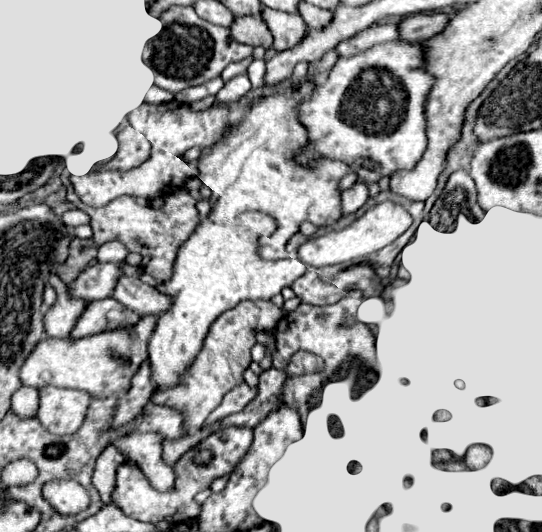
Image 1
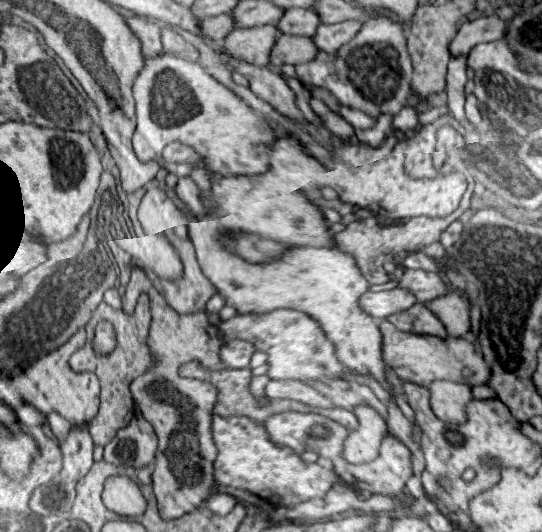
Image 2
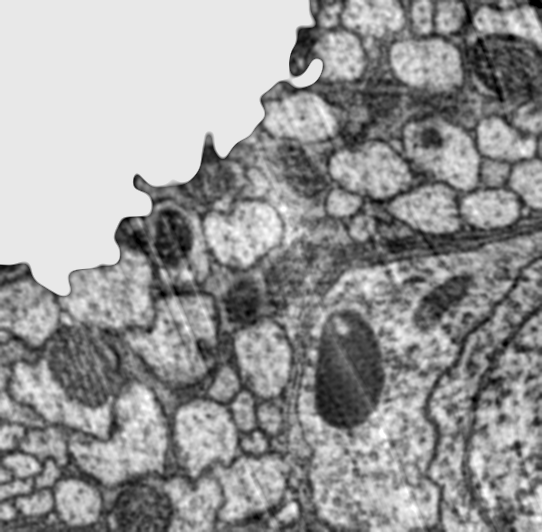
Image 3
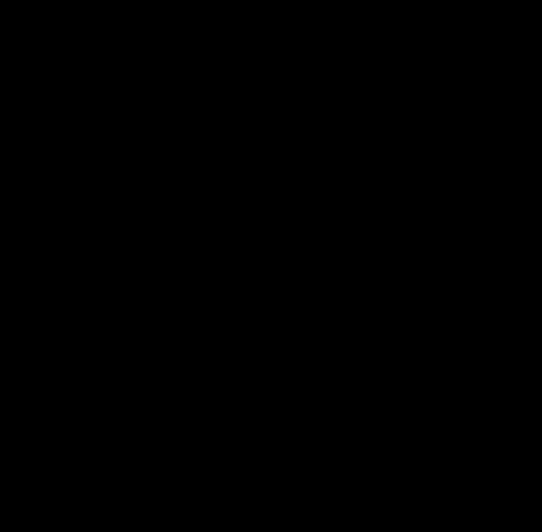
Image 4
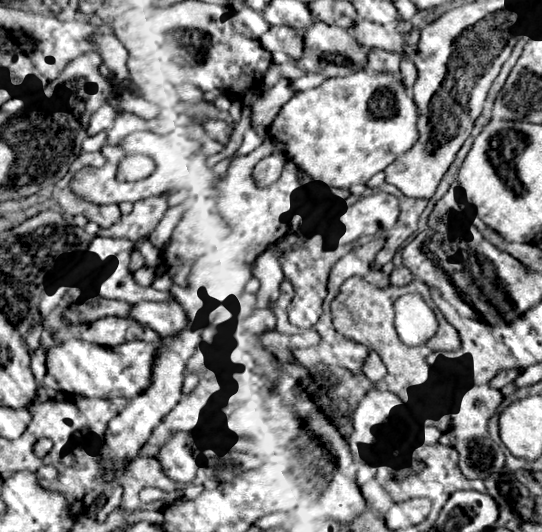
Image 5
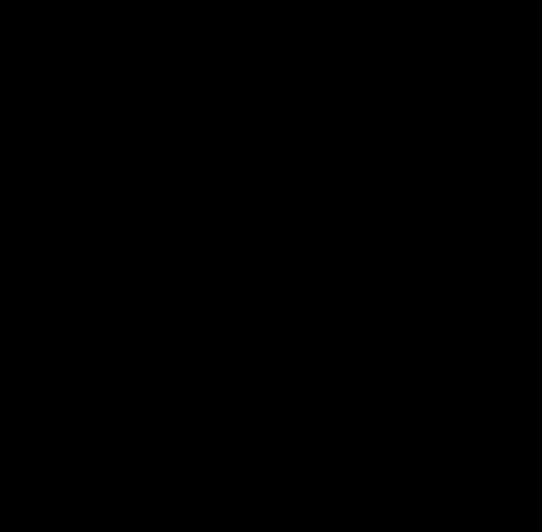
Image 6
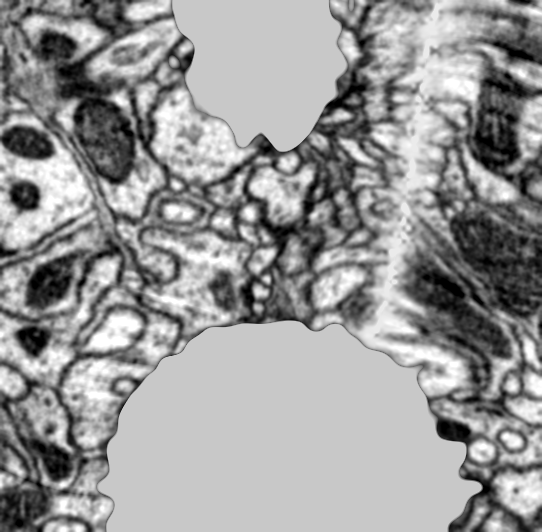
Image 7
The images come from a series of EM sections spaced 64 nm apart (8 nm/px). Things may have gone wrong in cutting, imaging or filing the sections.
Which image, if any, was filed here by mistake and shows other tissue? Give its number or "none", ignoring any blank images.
3

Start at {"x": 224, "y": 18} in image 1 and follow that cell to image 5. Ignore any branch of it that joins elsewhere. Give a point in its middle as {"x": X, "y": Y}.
{"x": 251, "y": 25}

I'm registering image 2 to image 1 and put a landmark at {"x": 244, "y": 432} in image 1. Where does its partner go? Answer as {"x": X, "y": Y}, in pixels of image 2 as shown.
{"x": 272, "y": 416}

